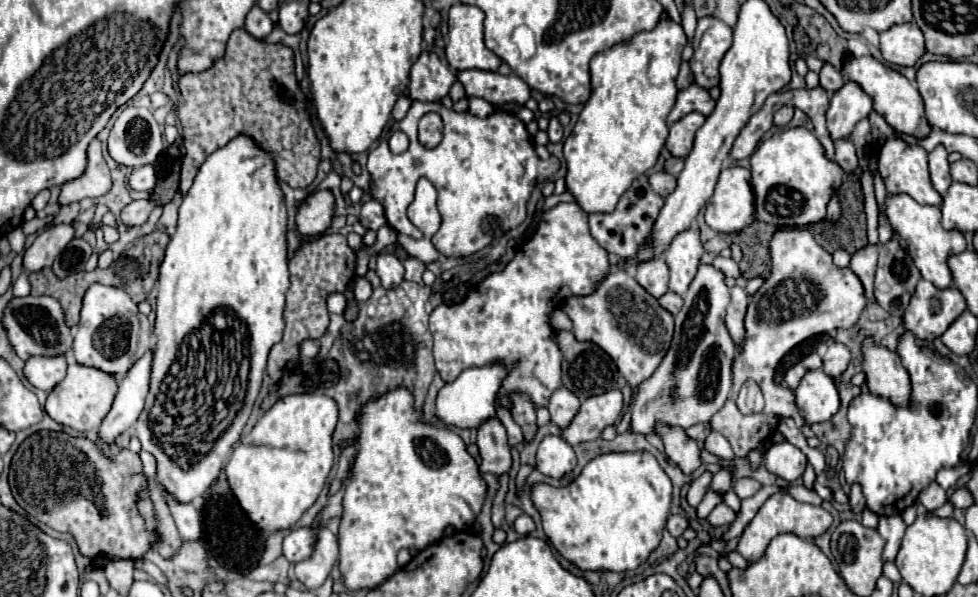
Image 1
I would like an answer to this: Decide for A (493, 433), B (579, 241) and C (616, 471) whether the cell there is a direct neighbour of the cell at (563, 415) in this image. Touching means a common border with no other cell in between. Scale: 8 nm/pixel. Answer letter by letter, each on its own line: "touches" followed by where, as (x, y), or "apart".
A: apart
B: touches (553, 394)
C: apart

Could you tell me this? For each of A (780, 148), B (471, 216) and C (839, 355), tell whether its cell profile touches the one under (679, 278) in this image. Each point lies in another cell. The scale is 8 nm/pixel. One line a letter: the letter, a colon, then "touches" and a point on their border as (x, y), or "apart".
A: apart
B: apart
C: apart

